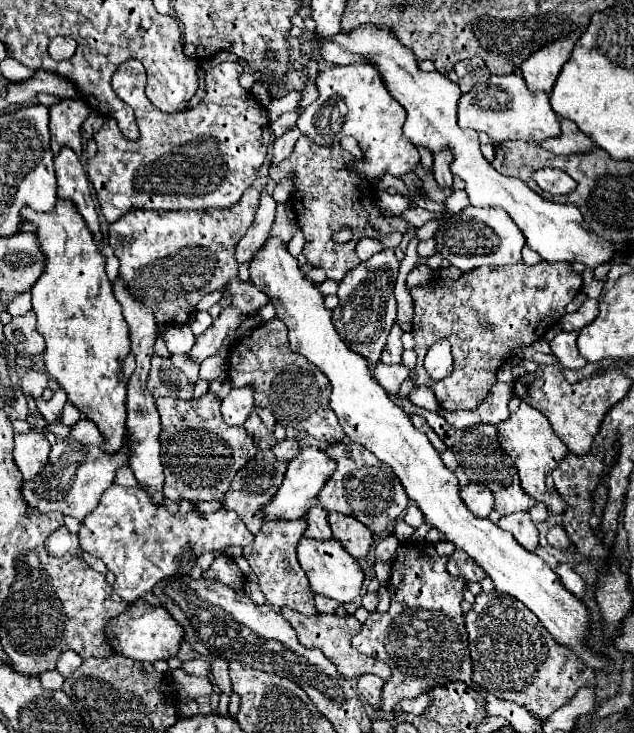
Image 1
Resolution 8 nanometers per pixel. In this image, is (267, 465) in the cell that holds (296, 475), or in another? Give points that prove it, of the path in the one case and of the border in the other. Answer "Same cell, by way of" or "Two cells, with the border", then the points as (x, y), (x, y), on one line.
Two cells, with the border (265, 518), (263, 510), (269, 506), (270, 501), (272, 501), (278, 489), (282, 486), (289, 462)

